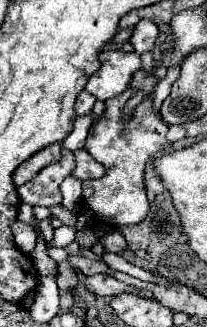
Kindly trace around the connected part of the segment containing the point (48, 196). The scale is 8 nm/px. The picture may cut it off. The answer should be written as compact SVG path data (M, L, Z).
M63 149L59 161L47 165L31 181L19 185L17 191L19 191L21 201L29 205L45 205L45 207L59 205L61 203L59 185L73 169L75 169L73 153Z

